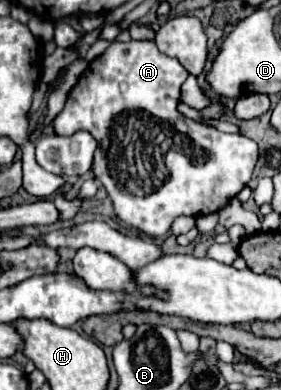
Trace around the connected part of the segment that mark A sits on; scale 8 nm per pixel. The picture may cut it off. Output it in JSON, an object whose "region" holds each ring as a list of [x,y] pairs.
{"region":[[[116,41],[80,75],[64,109],[54,119],[58,135],[88,131],[98,141],[106,153],[106,179],[98,181],[112,197],[118,219],[154,237],[164,237],[178,215],[200,217],[222,209],[248,185],[258,161],[258,145],[252,139],[222,133],[210,125],[188,119],[178,111],[180,87],[186,77],[188,71],[180,61],[160,53],[152,41]]]}

